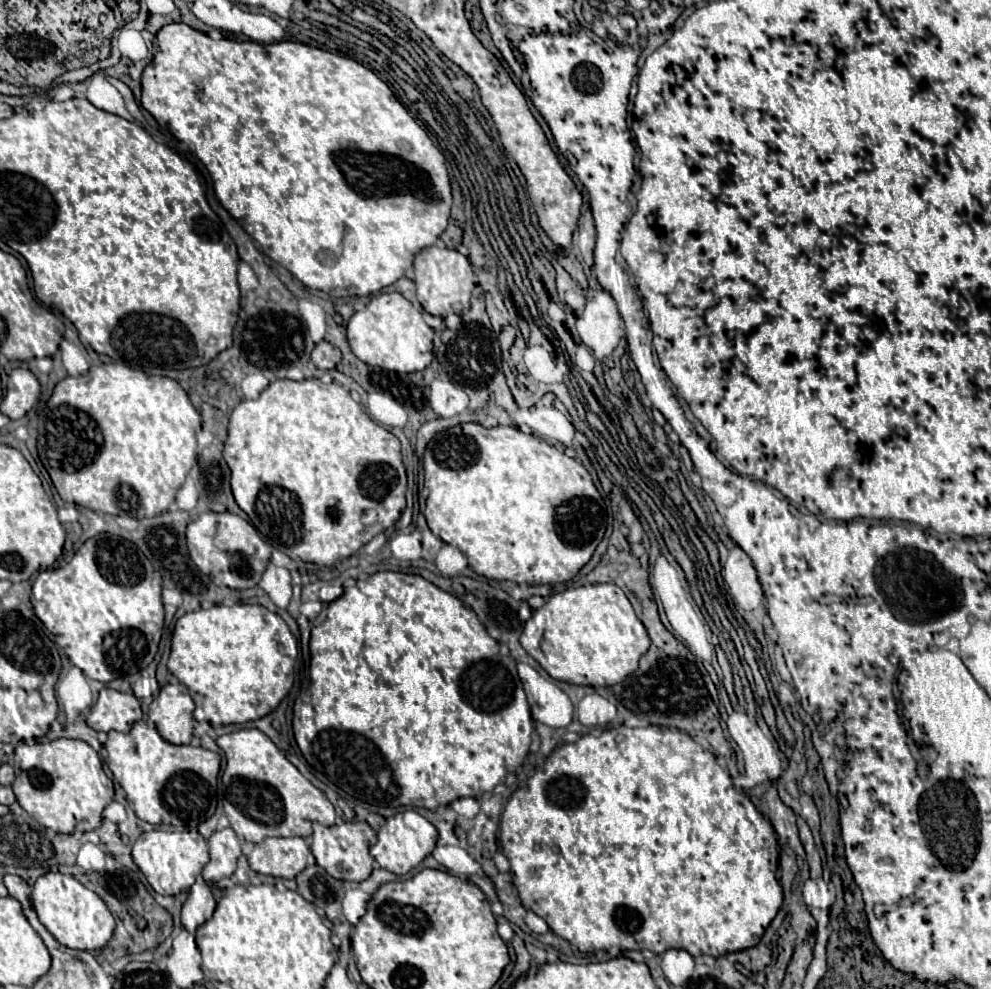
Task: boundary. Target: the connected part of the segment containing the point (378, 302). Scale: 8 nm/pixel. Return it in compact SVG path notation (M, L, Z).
M379 294L371 302L355 312L347 322L347 338L353 354L369 366L409 374L425 370L433 360L433 330L425 324L421 312L401 294Z

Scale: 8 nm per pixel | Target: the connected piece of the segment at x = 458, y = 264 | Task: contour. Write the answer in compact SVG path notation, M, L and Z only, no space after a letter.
M429 246L423 248L415 256L415 284L417 284L417 300L421 306L433 314L445 318L447 314L455 312L461 314L467 310L475 282L473 282L473 266L467 256L459 254L453 248L439 248L439 246Z

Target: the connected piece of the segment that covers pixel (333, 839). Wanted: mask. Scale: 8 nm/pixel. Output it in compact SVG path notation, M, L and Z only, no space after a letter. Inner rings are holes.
M319 822L313 824L311 836L311 852L317 864L337 880L349 882L363 882L369 878L373 870L373 858L369 854L371 844L377 840L377 834L367 822L341 822L335 826L323 826Z

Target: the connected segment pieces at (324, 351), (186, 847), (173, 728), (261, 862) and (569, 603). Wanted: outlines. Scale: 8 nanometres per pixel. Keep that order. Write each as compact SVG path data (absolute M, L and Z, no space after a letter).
M323 340L311 352L311 360L315 362L317 368L331 370L331 368L335 368L341 362L341 350L337 350L333 344L329 344L329 342Z
M161 826L150 832L143 832L133 844L133 860L157 894L173 896L179 892L189 892L201 874L203 866L209 862L207 840L195 830L179 832L175 826Z
M167 684L150 705L148 717L171 744L189 744L193 736L193 700L183 684Z
M265 838L249 854L249 866L267 876L295 878L309 858L309 846L303 838Z
M589 584L553 594L539 610L535 610L523 628L521 646L555 680L577 686L613 686L637 670L639 658L649 648L649 634L619 586Z

